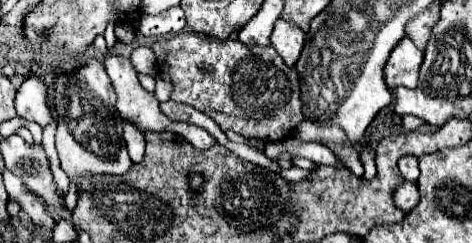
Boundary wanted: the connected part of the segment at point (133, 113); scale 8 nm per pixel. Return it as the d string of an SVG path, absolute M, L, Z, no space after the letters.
M111 54L111 56L105 58L105 68L107 68L107 74L109 74L111 82L113 82L115 92L117 92L117 110L119 110L119 114L121 114L123 120L135 124L143 132L177 132L177 134L183 132L185 124L173 122L171 118L167 118L161 112L159 100L155 98L155 94L143 90L143 86L137 80L139 74L137 74L137 70L135 70L135 66L131 64L129 58L125 58L125 56L113 56Z

